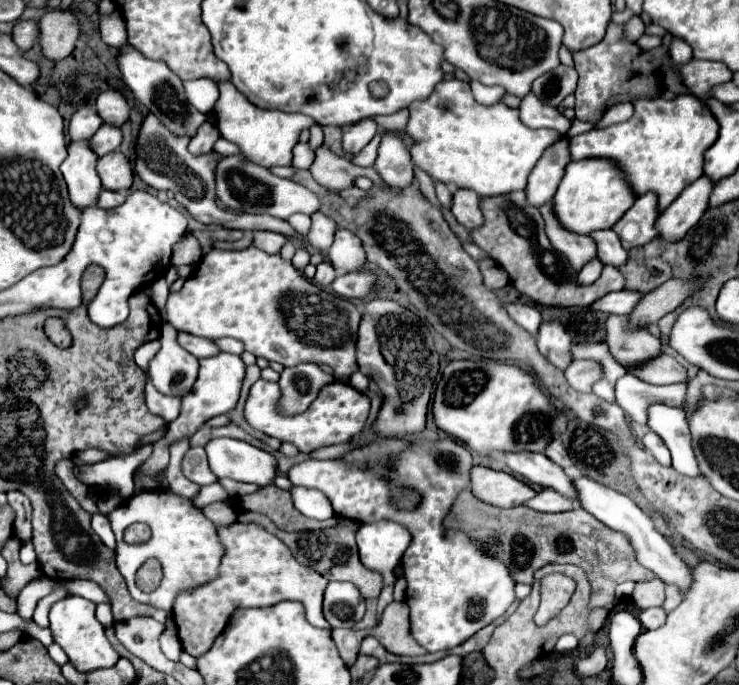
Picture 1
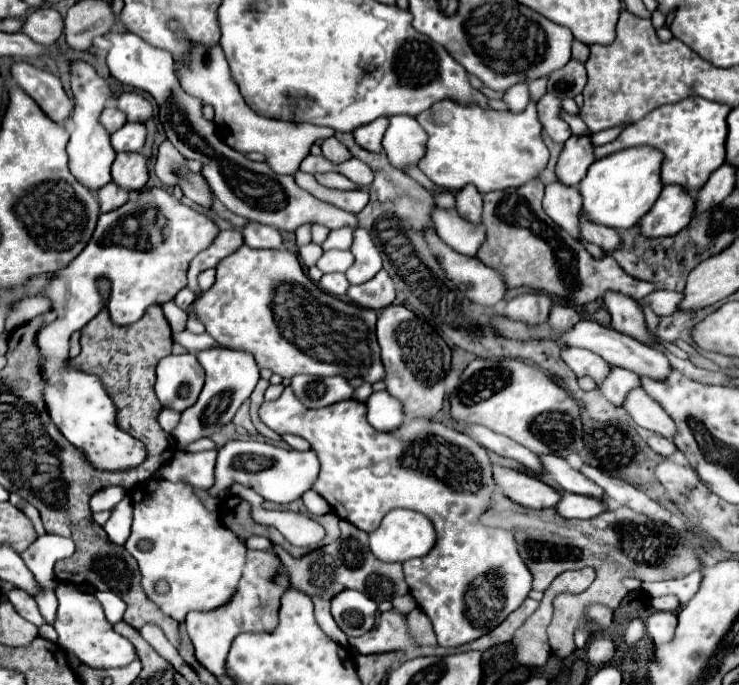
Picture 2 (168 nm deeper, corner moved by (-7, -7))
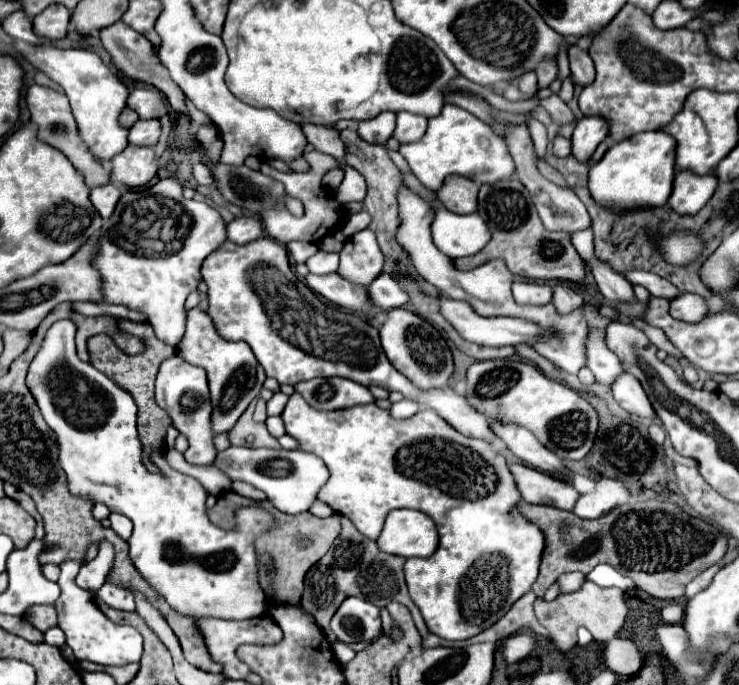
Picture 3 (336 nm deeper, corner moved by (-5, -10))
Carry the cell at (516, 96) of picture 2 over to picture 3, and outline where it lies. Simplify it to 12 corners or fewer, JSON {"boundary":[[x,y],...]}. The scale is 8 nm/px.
{"boundary":[[523,74],[517,88],[525,98],[533,98],[537,92],[537,78]]}

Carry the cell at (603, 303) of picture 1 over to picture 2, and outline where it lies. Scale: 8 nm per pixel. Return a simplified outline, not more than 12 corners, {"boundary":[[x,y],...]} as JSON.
{"boundary":[[655,291],[639,301],[657,315],[671,315],[679,309],[683,293]]}

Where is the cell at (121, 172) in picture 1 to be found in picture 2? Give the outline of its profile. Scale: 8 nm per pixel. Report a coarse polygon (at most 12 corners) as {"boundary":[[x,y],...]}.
{"boundary":[[117,153],[111,175],[139,191],[149,179],[147,157]]}

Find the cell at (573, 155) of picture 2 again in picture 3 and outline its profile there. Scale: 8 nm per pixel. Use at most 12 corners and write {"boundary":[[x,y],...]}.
{"boundary":[[581,118],[571,136],[571,154],[589,162],[607,138],[601,118]]}

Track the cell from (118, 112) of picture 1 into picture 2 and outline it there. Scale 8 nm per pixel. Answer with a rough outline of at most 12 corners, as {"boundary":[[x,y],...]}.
{"boundary":[[123,93],[117,107],[127,121],[149,121],[153,105],[141,93]]}

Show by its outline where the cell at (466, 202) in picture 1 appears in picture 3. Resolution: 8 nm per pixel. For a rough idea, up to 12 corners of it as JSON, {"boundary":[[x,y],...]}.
{"boundary":[[449,178],[437,192],[447,210],[473,214],[479,186]]}

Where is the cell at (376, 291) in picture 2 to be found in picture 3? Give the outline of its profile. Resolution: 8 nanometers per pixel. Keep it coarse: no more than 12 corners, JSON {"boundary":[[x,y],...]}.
{"boundary":[[379,274],[369,286],[369,300],[377,310],[399,308],[407,294]]}

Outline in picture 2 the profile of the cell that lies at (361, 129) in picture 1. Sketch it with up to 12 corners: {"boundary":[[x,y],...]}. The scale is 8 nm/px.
{"boundary":[[387,117],[357,127],[357,145],[379,153],[387,131]]}

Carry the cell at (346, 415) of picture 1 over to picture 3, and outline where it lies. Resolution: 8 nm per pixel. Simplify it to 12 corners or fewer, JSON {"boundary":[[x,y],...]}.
{"boundary":[[429,408],[281,420],[367,538],[393,508],[441,538],[403,568],[431,634],[467,640],[531,590],[543,534],[489,442]]}

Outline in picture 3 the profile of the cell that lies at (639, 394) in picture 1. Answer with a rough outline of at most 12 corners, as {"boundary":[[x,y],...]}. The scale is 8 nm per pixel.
{"boundary":[[605,334],[587,336],[587,368],[595,380],[613,386],[623,372],[605,346]]}

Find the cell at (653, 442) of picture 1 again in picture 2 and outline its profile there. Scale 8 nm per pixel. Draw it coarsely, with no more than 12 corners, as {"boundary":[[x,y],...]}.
{"boundary":[[661,435],[647,439],[655,453],[669,457],[675,451],[673,441]]}

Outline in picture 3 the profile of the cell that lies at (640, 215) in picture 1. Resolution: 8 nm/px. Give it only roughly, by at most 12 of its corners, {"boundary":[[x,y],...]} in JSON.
{"boundary":[[677,172],[667,204],[693,216],[713,196],[715,174]]}

